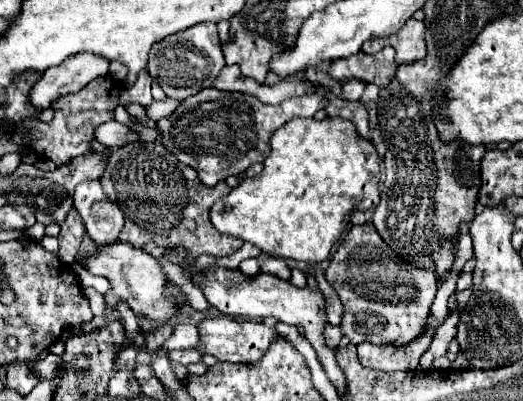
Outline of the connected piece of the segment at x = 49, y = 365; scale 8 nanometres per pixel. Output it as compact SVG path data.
M49 353L47 359L43 359L43 361L35 361L35 363L33 363L33 371L39 373L43 379L53 379L55 373L57 373L59 363L61 363L61 357Z

